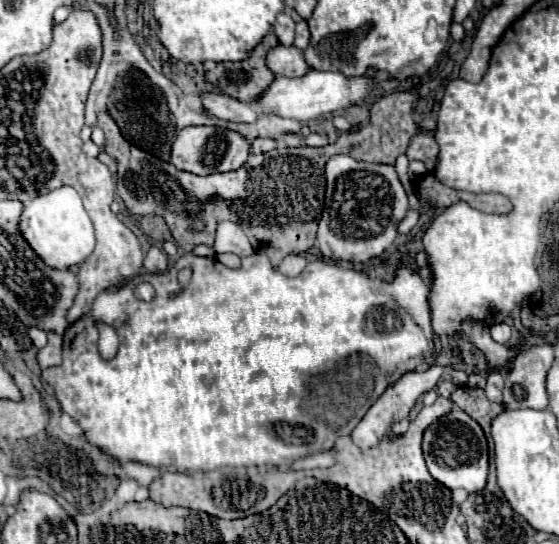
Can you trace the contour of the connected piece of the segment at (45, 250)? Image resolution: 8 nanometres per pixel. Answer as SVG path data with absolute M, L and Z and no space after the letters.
M69 186L55 188L45 196L37 196L25 202L19 230L25 236L25 240L31 244L31 248L43 258L43 262L57 270L85 262L95 248L91 218L83 208L83 202L77 190Z

